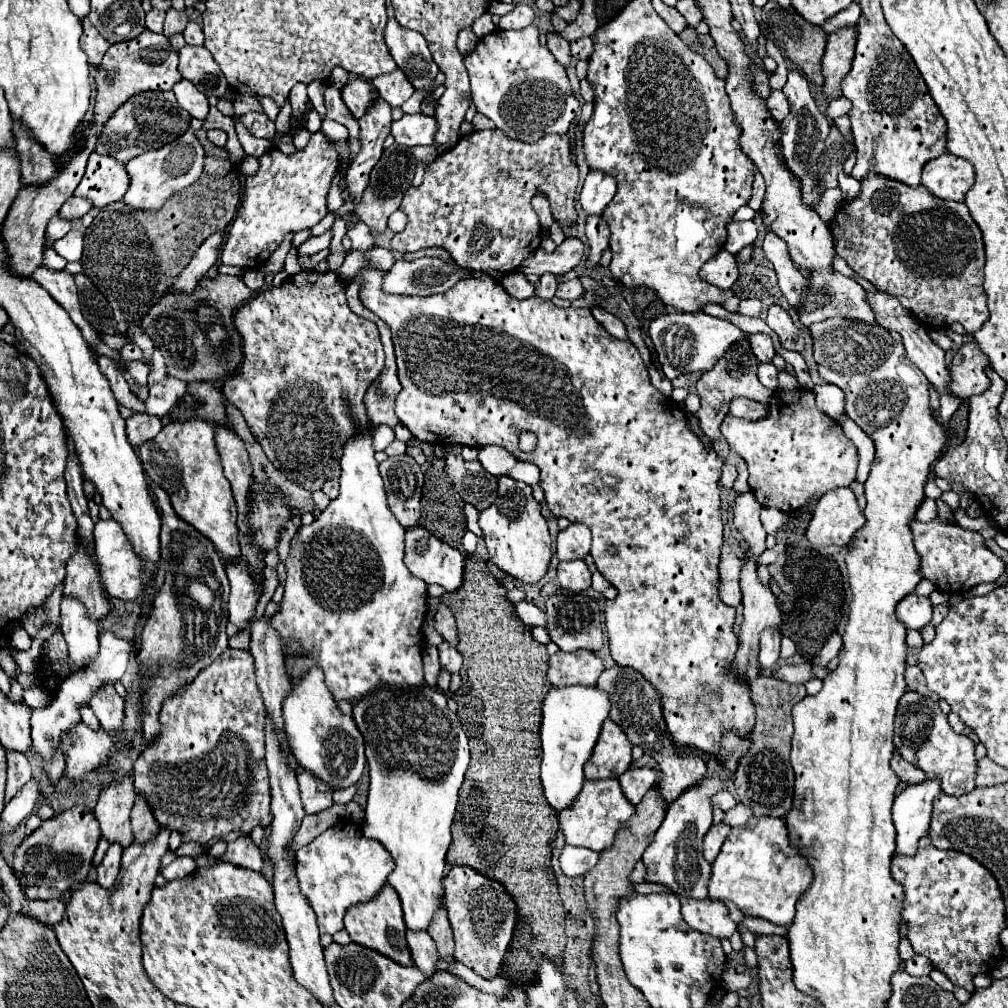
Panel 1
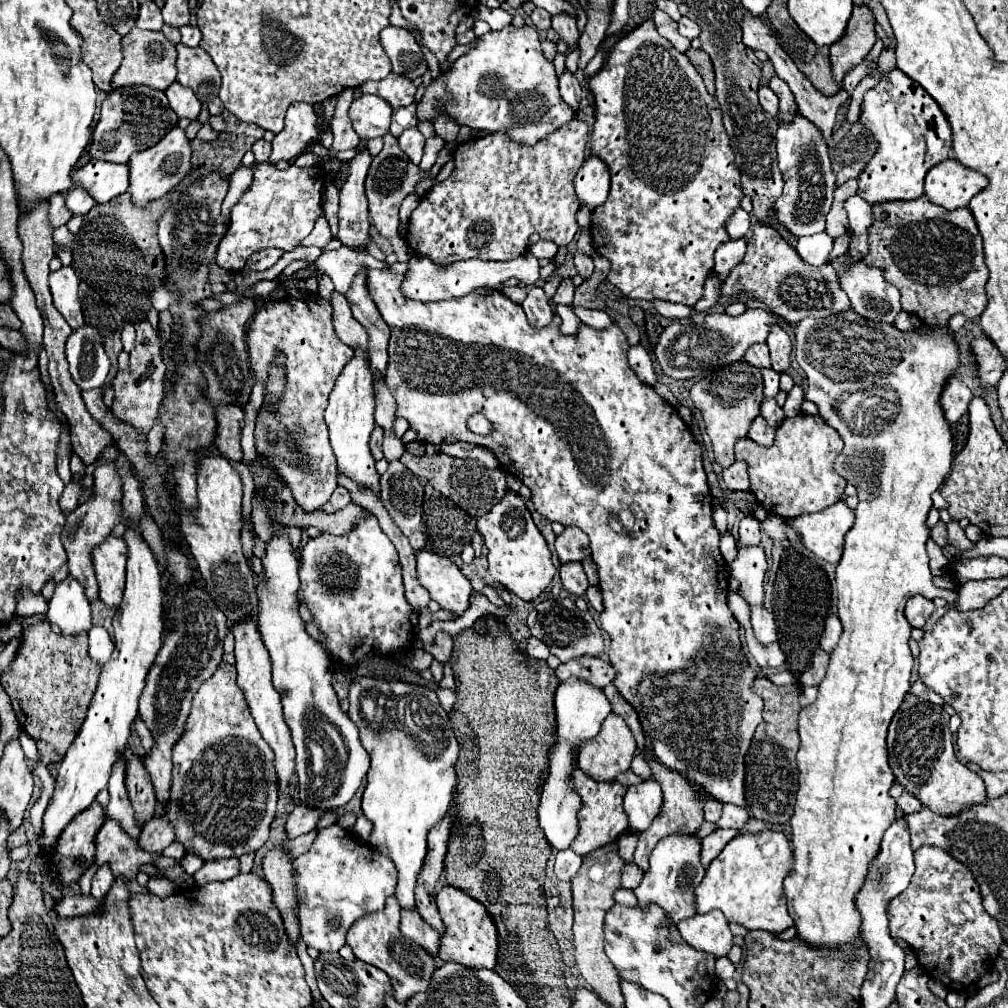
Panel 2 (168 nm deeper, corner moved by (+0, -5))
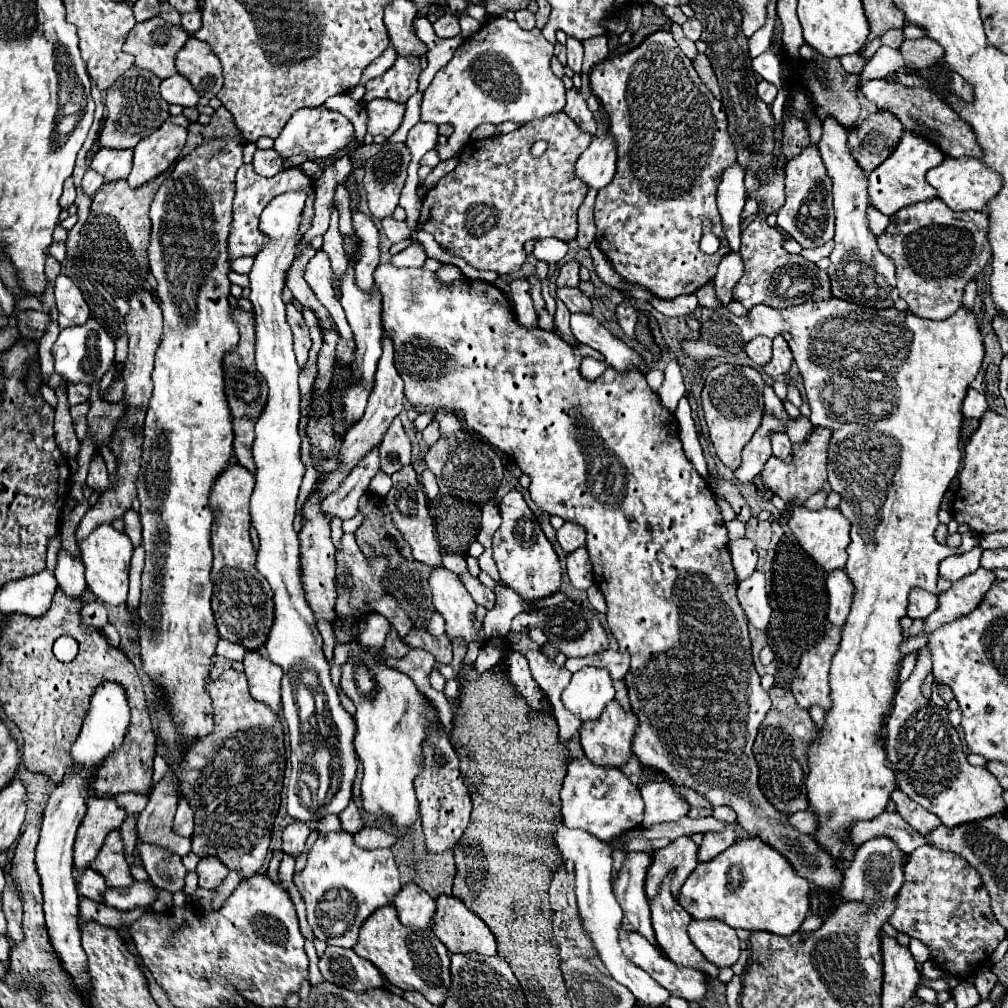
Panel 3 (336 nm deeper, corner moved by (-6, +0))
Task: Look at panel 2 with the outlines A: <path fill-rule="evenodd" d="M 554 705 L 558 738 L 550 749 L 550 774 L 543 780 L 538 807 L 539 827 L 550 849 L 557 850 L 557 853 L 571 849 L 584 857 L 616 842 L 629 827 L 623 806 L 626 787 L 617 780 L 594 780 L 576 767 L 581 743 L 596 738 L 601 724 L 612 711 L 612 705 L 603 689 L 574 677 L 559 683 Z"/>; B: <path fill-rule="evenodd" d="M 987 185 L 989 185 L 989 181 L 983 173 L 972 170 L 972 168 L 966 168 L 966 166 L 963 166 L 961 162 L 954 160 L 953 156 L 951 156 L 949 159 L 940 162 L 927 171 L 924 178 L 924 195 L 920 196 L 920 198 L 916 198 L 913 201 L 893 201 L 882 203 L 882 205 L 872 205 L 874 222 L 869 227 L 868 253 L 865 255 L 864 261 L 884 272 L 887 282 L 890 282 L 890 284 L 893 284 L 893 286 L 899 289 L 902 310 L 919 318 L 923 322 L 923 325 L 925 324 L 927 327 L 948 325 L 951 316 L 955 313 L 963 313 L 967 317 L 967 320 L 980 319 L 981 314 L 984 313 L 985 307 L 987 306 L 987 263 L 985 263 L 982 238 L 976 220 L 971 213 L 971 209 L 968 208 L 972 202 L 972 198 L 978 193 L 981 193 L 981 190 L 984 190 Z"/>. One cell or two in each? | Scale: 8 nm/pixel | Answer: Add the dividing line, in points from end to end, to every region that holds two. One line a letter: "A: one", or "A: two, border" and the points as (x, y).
A: two, border (577, 768), (569, 775), (569, 785), (580, 798), (576, 813), (578, 829), (570, 848)
B: two, border (924, 195), (946, 209), (967, 207)

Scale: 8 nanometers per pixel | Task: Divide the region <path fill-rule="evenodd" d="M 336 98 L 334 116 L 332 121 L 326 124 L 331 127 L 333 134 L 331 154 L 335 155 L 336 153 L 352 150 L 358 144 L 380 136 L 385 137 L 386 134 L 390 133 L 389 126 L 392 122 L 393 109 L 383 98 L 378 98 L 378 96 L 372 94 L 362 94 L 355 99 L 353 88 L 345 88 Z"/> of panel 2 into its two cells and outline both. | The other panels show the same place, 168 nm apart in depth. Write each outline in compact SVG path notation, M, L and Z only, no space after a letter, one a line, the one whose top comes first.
M345 88L336 98L337 103L335 104L334 116L332 121L326 124L328 127L331 127L333 134L331 150L333 155L352 150L352 148L356 148L358 144L361 144L359 137L356 136L356 132L353 130L348 114L351 103L355 99L355 90L353 88Z
M362 94L354 99L349 108L349 117L353 130L361 143L390 133L392 122L390 104L372 94Z

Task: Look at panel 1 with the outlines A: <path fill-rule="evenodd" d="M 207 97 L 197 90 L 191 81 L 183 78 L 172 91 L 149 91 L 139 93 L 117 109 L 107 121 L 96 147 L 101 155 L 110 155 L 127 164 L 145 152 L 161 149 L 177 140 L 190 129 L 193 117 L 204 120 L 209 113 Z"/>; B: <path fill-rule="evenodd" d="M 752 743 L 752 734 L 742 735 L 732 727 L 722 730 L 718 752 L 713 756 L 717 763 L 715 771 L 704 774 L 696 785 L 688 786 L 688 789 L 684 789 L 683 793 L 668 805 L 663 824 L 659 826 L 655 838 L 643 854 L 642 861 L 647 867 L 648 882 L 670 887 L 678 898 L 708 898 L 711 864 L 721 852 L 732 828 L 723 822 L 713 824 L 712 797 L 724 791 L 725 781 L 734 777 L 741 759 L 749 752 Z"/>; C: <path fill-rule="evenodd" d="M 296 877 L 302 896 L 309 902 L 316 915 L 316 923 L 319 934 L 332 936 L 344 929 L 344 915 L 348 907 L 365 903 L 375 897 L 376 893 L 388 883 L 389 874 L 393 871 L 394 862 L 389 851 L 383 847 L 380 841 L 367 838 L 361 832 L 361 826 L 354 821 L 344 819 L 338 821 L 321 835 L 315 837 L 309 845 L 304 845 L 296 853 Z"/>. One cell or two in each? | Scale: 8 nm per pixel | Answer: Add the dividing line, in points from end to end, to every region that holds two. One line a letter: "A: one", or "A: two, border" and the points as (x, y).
A: two, border (172, 91), (177, 103), (192, 117)
B: two, border (712, 823), (704, 834), (702, 843), (702, 853), (710, 864)
C: one

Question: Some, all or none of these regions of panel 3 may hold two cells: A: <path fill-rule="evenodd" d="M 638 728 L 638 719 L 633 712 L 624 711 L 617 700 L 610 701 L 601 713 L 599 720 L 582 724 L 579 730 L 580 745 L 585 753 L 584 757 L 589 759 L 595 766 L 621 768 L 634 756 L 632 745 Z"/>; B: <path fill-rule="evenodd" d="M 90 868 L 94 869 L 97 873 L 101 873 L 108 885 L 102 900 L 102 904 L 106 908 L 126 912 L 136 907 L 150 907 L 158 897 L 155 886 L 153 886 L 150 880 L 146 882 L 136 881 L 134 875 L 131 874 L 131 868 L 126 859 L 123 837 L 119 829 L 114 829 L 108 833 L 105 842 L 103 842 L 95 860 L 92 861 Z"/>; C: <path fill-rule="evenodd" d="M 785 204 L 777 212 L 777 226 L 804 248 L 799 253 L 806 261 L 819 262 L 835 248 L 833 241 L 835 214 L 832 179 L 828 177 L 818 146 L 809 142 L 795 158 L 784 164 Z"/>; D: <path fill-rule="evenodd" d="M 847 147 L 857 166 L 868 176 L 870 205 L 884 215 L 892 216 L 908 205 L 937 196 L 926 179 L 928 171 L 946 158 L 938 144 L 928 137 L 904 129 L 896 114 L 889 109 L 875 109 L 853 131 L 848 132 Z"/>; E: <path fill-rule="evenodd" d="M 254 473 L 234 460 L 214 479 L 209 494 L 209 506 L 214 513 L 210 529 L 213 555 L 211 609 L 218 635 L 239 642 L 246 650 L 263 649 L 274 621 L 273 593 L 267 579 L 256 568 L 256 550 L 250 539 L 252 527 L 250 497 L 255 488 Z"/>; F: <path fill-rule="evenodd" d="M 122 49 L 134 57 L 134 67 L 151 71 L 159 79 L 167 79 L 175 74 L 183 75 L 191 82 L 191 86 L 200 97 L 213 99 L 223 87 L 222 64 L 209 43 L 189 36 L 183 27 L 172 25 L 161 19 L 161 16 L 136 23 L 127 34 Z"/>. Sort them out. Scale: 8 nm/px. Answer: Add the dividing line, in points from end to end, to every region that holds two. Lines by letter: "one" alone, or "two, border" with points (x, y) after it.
A: one
B: two, border (136, 882), (129, 886), (108, 888)
C: two, border (832, 239), (830, 238), (819, 246), (804, 249)
D: two, border (904, 129), (897, 144), (886, 159), (867, 175)
E: one
F: two, border (190, 36), (175, 55), (175, 67), (178, 73)

